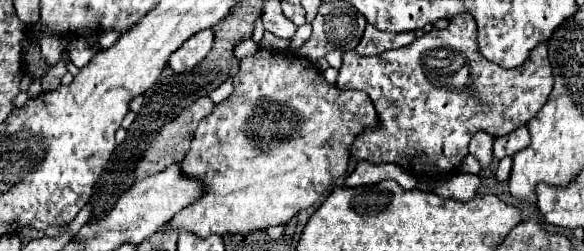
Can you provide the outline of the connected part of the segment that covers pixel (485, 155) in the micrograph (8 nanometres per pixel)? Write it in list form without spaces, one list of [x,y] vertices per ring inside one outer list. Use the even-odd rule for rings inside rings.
[[[477,132],[473,138],[471,138],[471,144],[469,144],[469,152],[481,162],[481,166],[489,166],[491,162],[491,142],[493,142],[493,136],[489,136],[487,132]]]

